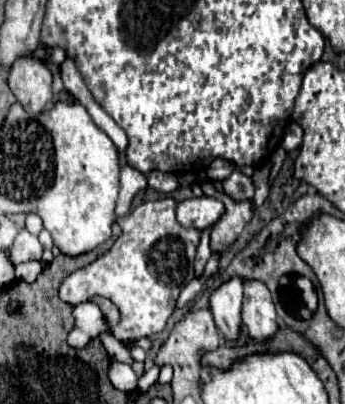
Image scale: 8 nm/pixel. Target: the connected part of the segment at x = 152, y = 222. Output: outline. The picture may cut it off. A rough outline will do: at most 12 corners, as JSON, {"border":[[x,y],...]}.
{"border":[[147,201],[59,297],[121,313],[119,341],[163,331],[195,277],[199,229]]}

